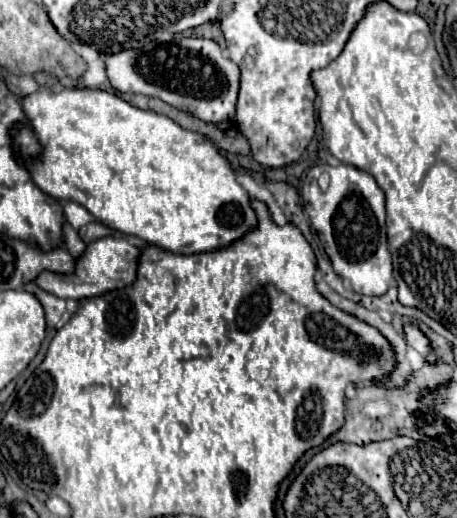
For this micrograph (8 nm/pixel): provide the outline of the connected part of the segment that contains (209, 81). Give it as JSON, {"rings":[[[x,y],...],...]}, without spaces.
{"rings":[[[179,38],[167,44],[151,44],[105,58],[109,82],[119,92],[157,96],[163,102],[211,124],[227,122],[235,116],[239,68],[233,60],[223,56],[223,50],[213,40]]]}

